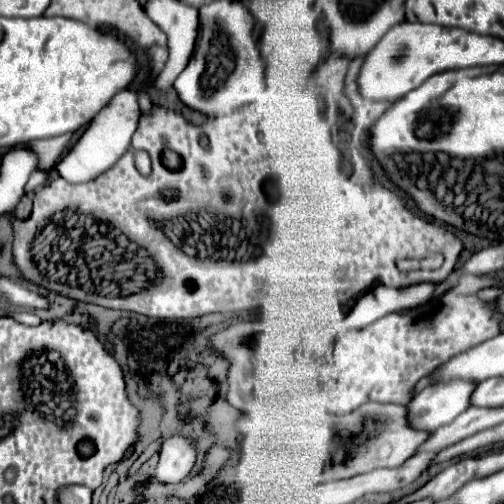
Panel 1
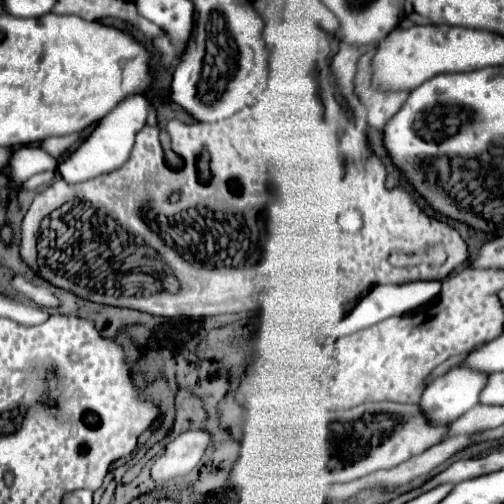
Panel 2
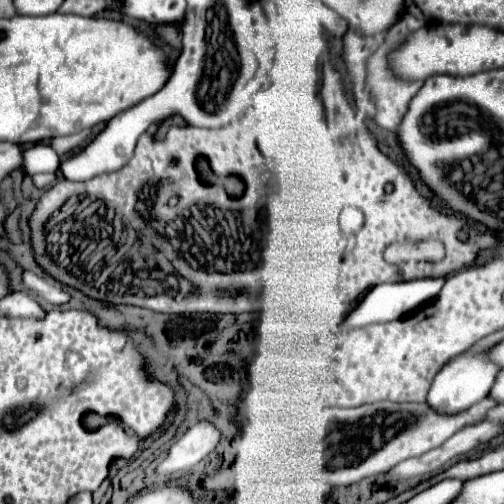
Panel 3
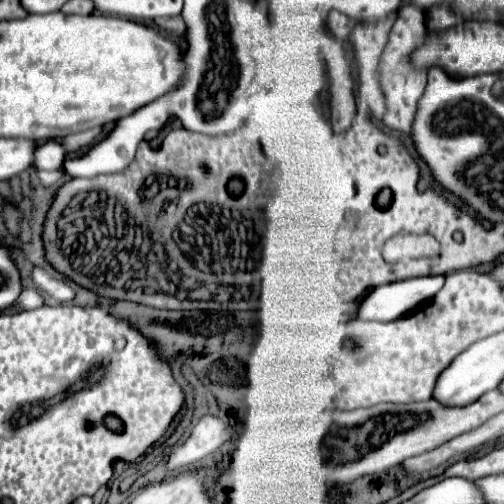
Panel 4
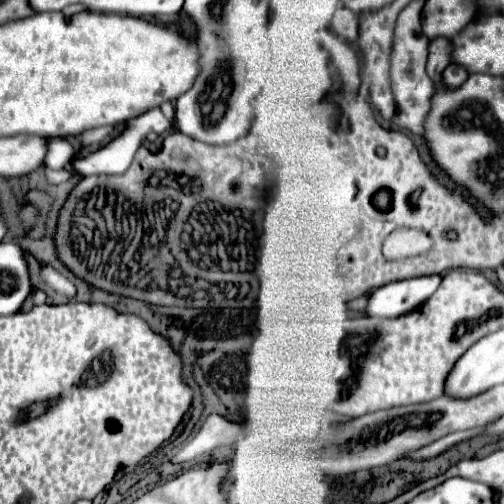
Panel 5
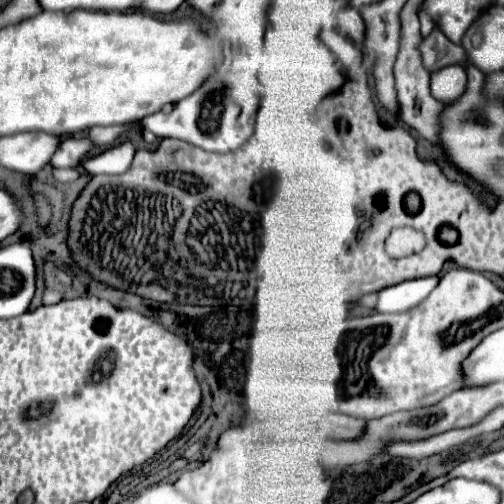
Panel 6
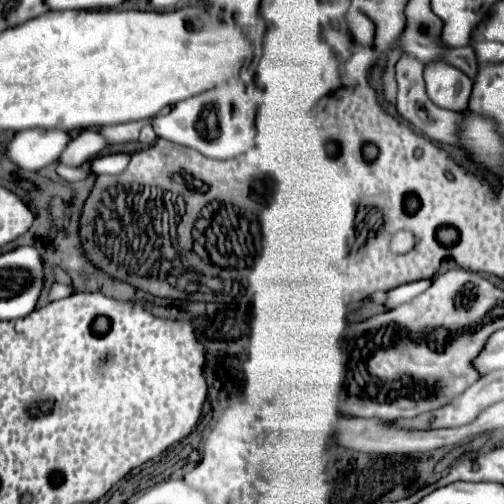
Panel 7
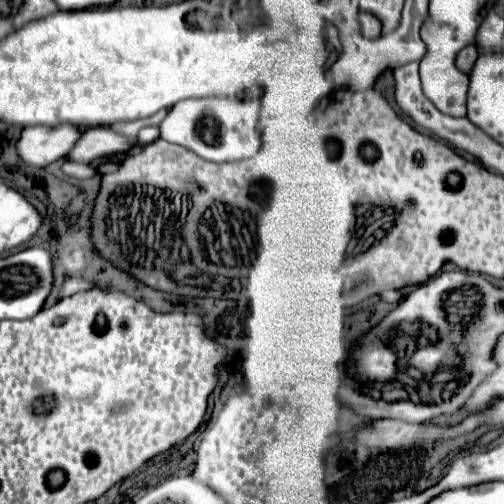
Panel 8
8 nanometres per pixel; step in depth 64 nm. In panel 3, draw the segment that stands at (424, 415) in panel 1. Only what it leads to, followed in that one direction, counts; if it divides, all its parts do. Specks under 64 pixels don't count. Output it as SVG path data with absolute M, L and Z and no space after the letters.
M488 342L486 346L472 348L464 354L460 354L460 356L456 356L452 362L448 362L436 374L426 402L432 404L438 412L460 412L460 410L470 408L472 404L480 402L484 396L488 396L488 392L494 386L494 380L496 380L498 372L502 370L496 362L490 360L490 350L494 348L494 344L496 342Z

